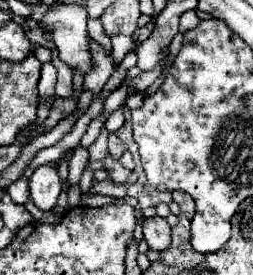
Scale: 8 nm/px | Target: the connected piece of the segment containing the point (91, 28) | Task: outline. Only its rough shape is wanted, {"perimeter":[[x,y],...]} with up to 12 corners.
{"perimeter":[[87,24],[88,34],[111,55],[112,45],[102,24]]}

